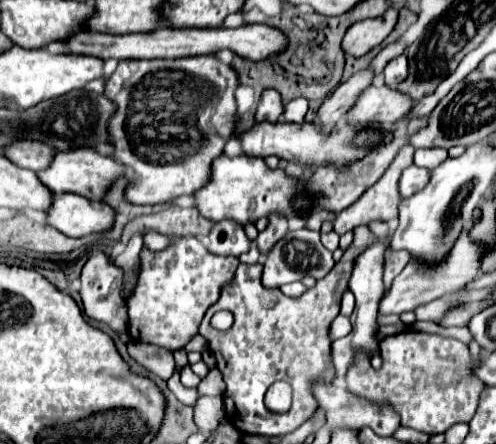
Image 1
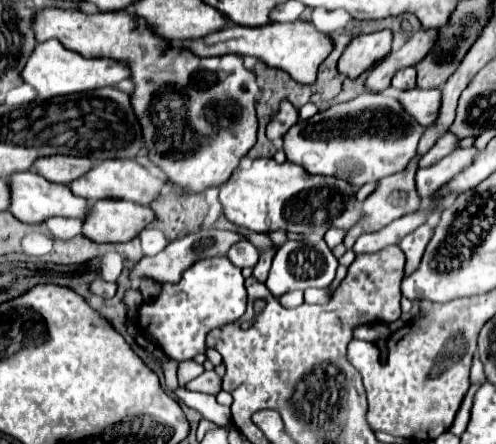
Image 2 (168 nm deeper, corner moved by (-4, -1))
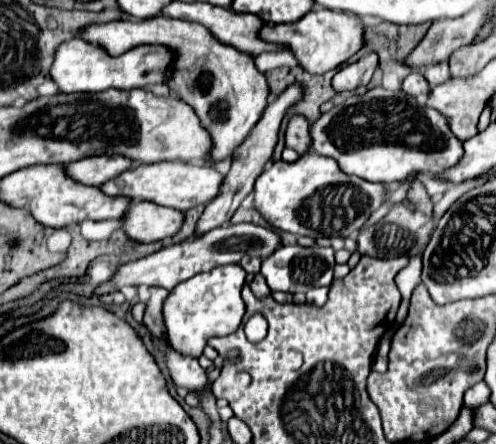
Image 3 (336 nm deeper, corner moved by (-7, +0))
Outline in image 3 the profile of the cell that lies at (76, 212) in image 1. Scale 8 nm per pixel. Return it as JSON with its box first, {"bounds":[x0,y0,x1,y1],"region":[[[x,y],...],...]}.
{"bounds":[123,202,183,242],"region":[[[131,202],[123,216],[123,232],[135,242],[171,238],[183,224],[183,212],[153,202]]]}

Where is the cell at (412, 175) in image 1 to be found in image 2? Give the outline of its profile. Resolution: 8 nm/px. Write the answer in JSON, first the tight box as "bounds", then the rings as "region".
{"bounds":[416,147,478,199],"region":[[[466,147],[466,149],[456,149],[448,157],[440,159],[428,169],[418,169],[416,173],[416,189],[422,199],[430,197],[432,193],[440,191],[442,185],[446,185],[450,179],[454,179],[460,171],[464,171],[478,155],[476,147]]]}

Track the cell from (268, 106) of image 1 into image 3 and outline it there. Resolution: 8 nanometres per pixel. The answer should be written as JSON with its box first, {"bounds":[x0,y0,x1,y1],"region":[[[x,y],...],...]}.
{"bounds":[285,114,311,154],"region":[[[295,114],[289,118],[285,128],[285,146],[297,150],[299,154],[305,154],[309,150],[311,138],[309,138],[309,122],[307,118]]]}

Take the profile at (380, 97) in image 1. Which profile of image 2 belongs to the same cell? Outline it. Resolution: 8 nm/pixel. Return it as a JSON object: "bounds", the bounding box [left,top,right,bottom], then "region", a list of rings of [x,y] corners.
{"bounds":[398,89,442,127],"region":[[[412,89],[412,91],[402,91],[398,95],[400,103],[420,125],[430,127],[436,123],[438,113],[440,113],[440,103],[442,103],[442,91],[440,89]]]}

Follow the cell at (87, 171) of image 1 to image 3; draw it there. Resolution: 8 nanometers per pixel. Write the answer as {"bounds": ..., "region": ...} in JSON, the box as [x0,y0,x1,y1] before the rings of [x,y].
{"bounds":[99,162,223,210],"region":[[[155,162],[155,164],[139,164],[135,168],[129,168],[127,172],[121,172],[119,176],[111,178],[111,182],[101,184],[99,190],[109,196],[125,196],[131,200],[147,200],[159,206],[189,210],[199,204],[209,204],[219,194],[221,182],[223,182],[223,174],[219,174],[211,166],[207,168],[191,162]]]}

